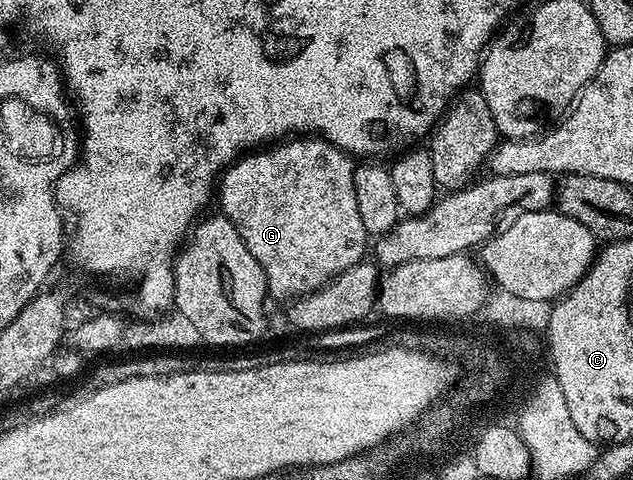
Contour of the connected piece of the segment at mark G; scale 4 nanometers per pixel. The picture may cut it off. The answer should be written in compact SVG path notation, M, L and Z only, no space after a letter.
M291 137L286 141L280 142L278 145L267 145L262 149L255 149L250 153L244 154L236 159L218 180L217 203L219 199L220 205L223 206L220 207L222 214L226 215L229 221L233 221L237 233L241 233L241 241L245 241L249 253L253 253L253 257L257 257L257 261L267 278L267 290L274 298L275 295L279 299L285 298L286 295L302 297L307 292L315 291L323 286L324 283L328 283L329 280L341 274L345 269L357 265L364 258L363 250L366 247L368 250L369 236L365 229L365 224L361 222L361 209L357 209L357 189L353 185L356 166L356 160L352 156L348 155L341 148L332 145L327 139L320 139L318 137Z

